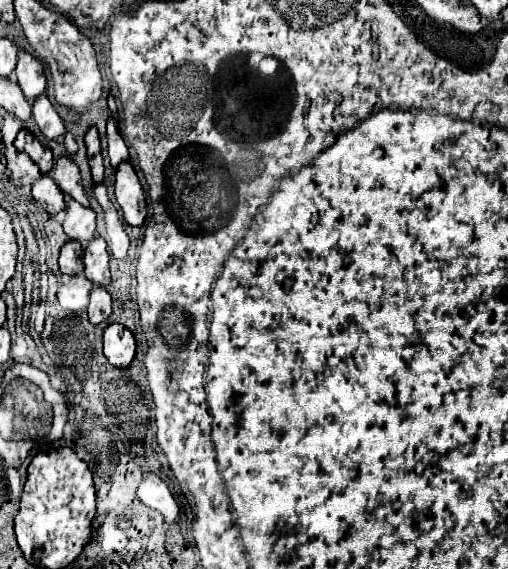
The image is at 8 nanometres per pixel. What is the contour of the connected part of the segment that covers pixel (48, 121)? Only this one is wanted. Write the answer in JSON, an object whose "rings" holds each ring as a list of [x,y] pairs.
{"rings":[[[40,95],[40,97],[34,99],[34,103],[32,103],[32,115],[34,115],[40,131],[48,139],[54,139],[54,137],[60,137],[60,135],[66,133],[60,115],[56,113],[54,105],[50,103],[50,99],[46,95]]]}

